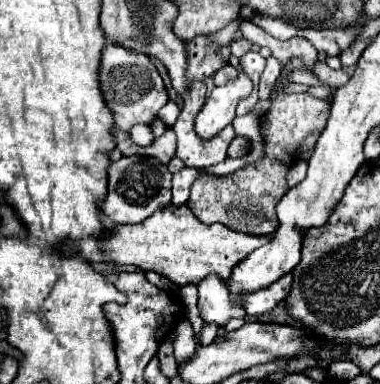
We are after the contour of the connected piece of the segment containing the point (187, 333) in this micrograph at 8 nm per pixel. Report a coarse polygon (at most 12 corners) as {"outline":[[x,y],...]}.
{"outline":[[184,319],[175,329],[174,357],[178,364],[194,355],[191,323]]}

